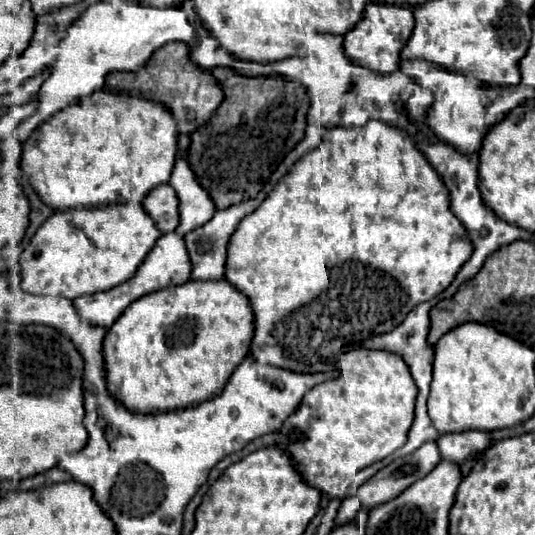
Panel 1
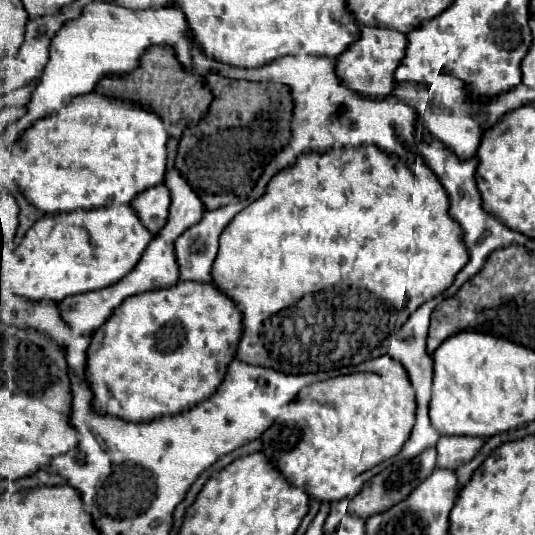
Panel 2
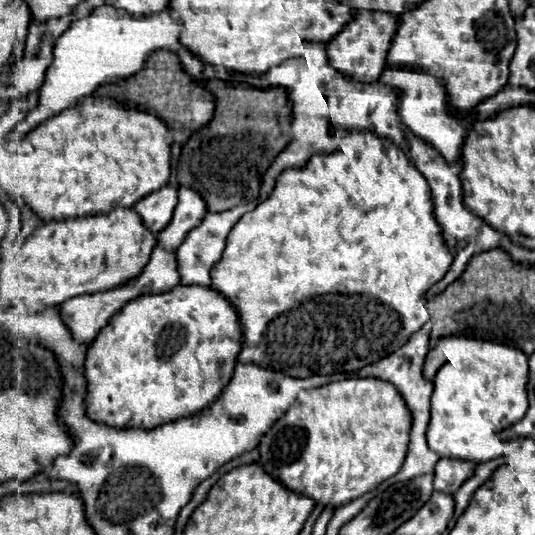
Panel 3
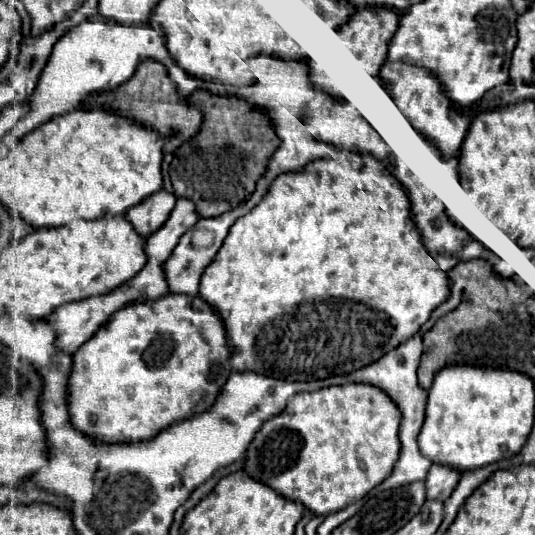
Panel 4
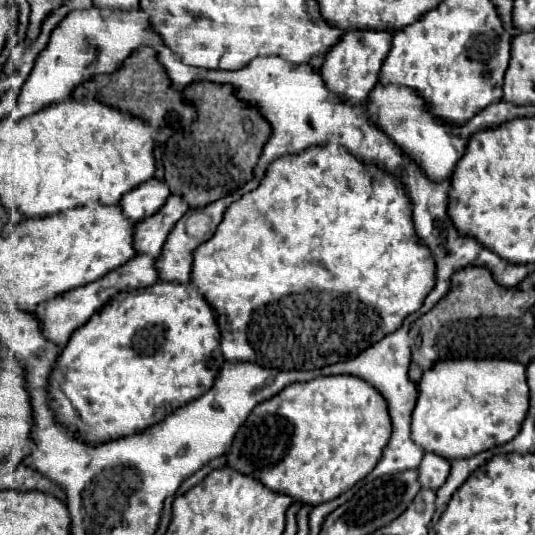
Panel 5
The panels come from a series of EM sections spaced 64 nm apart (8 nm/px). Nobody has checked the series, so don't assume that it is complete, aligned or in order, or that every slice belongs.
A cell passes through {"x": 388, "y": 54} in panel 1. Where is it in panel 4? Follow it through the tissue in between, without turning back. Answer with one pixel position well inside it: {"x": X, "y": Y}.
{"x": 360, "y": 46}

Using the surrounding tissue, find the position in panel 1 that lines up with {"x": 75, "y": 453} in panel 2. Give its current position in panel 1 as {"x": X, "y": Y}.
{"x": 80, "y": 454}

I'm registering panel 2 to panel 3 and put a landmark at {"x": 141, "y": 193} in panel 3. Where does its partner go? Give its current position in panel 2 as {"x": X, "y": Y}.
{"x": 132, "y": 192}

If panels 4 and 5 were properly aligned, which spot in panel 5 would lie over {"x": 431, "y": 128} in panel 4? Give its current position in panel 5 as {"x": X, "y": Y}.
{"x": 430, "y": 146}

